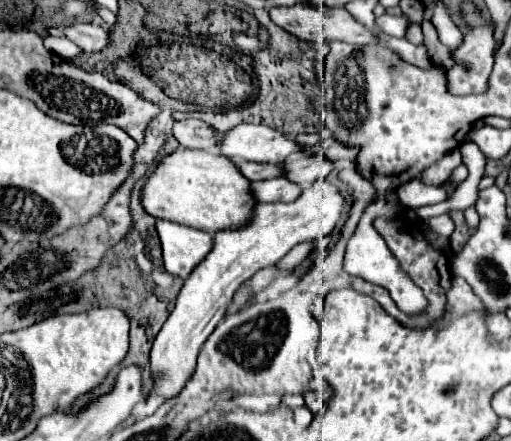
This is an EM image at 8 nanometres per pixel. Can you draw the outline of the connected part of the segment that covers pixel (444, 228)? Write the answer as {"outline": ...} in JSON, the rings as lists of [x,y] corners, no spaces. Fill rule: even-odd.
{"outline":[[[442,214],[428,219],[428,226],[442,236],[451,236],[455,224],[448,214]]]}

